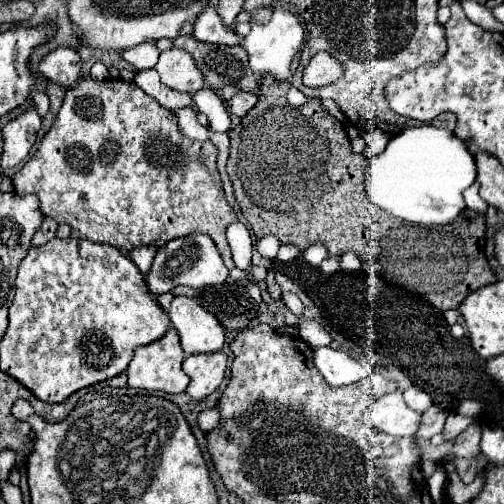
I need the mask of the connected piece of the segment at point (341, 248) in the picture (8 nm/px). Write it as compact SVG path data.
M272 76L262 78L258 104L230 132L230 160L226 172L256 238L272 234L282 244L294 244L300 250L308 248L308 244L320 242L326 246L330 256L354 252L360 256L362 270L366 274L374 272L384 280L422 296L438 310L458 308L470 292L496 282L496 274L490 268L482 246L486 240L486 214L470 214L464 210L452 224L442 226L418 226L388 216L382 208L376 208L364 192L360 170L368 166L368 158L358 154L354 156L342 122L330 116L318 98L312 98L298 108L290 106L286 102L290 86L290 82L278 82Z

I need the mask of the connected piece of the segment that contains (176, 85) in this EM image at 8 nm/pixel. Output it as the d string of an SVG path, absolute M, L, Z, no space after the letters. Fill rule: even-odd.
M170 48L160 54L156 72L160 74L160 80L178 92L194 94L200 88L204 88L204 76L196 68L192 56L180 48Z

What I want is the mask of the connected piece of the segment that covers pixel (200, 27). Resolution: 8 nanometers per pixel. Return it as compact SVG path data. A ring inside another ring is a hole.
M208 2L208 8L204 8L204 12L200 12L200 16L196 18L192 36L198 42L208 42L208 44L232 46L232 44L240 42L240 36L236 32L232 32L230 28L226 28L222 24L222 20L216 16L216 8L212 2Z

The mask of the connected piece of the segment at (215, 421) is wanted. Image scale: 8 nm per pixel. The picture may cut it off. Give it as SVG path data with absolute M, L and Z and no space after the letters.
M218 406L200 412L200 416L198 416L198 424L200 424L200 428L202 428L204 432L214 430L214 428L220 424L220 412L218 412Z

